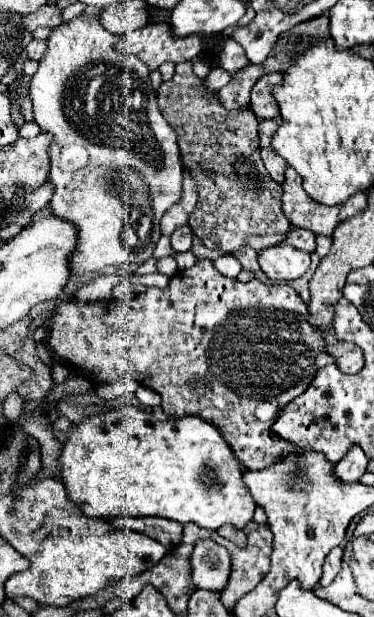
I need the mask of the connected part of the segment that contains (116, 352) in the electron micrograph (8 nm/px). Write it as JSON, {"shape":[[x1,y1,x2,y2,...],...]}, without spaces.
{"shape":[[198,260,192,268,188,270,178,270,166,288,148,288,142,294,136,294,136,298,126,300,126,302,118,302,114,298,110,300,98,300,98,302,80,302,80,300,68,300,62,302,56,310,56,314,50,316,48,320,48,346,54,350,54,354,58,354,62,360,78,366,86,376,94,376,98,382,108,382,108,380,116,380,120,376,132,378,136,382,140,382,146,388,156,390,162,396,162,410,168,416,180,418,180,416,200,416,208,422,212,422,224,436,224,440,230,444,232,452,236,454,236,458,242,462,242,466,250,468,250,470,262,470,266,466,270,466,278,456,288,454,292,450,292,446,282,446,282,438,272,438,270,426,274,424,276,416,282,412,282,408,292,402,292,398,300,396,308,384,314,380,316,372,328,364,334,362,334,358,328,354,324,340,320,334,312,336,312,324,308,322,308,310,306,310,306,302,300,298,300,294,296,294,296,290,288,284,262,284,260,280,250,280,250,282,238,282,236,278,228,278,224,274,220,274,212,260]]}

